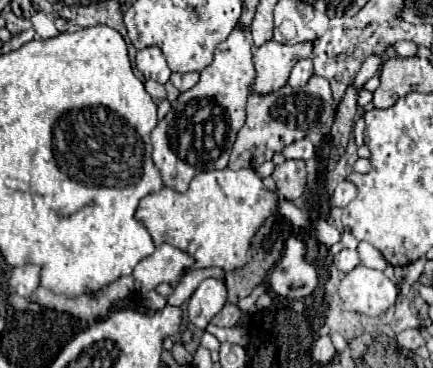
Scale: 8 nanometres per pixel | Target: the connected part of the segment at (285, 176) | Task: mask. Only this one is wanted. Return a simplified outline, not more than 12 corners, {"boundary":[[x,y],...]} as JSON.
{"boundary":[[286,160],[272,178],[278,194],[296,200],[306,188],[306,164]]}

